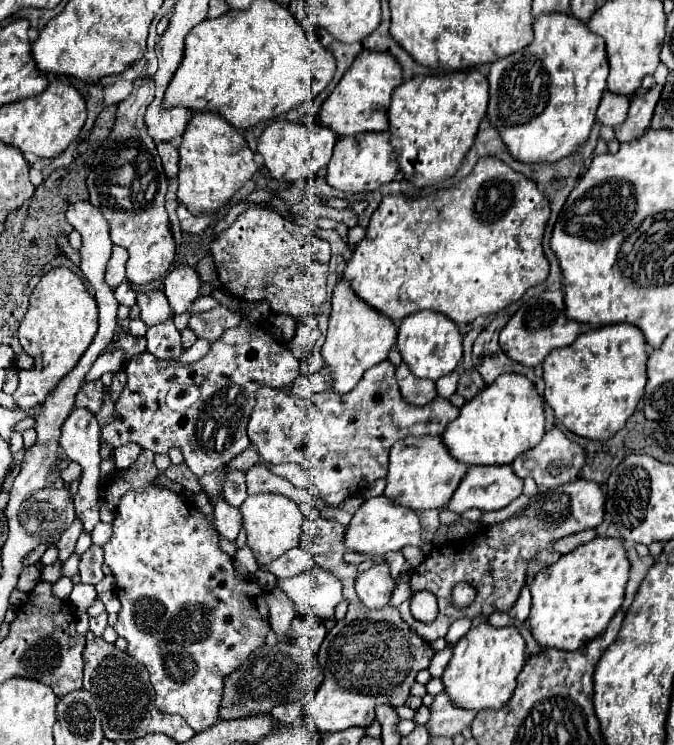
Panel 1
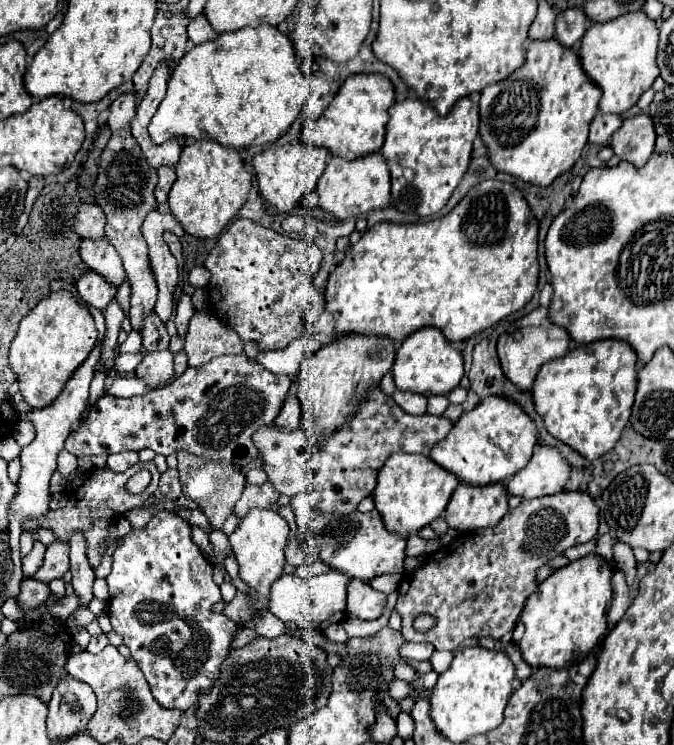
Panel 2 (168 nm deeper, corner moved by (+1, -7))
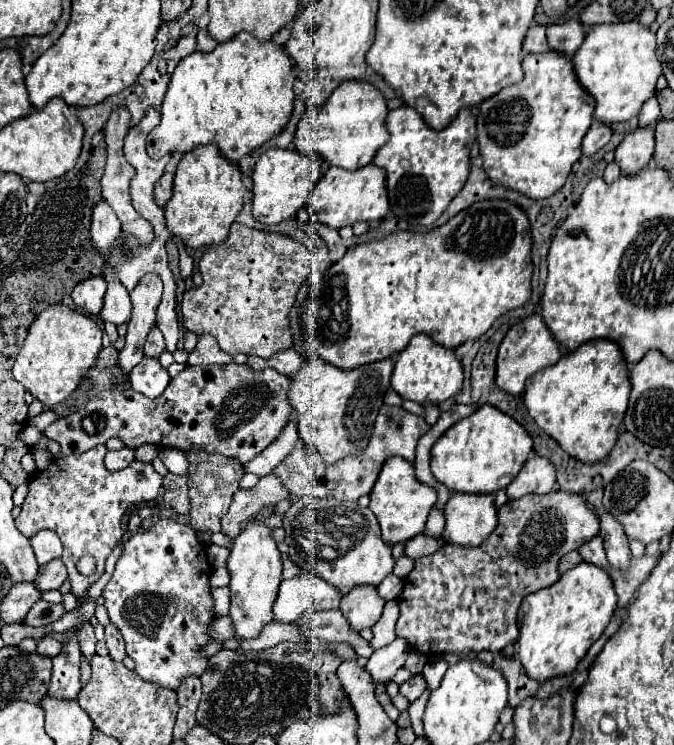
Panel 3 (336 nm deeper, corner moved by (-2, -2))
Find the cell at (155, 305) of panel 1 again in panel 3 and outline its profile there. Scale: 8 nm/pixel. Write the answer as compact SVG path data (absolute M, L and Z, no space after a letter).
M157 327L151 329L145 345L143 345L143 353L145 357L153 357L159 359L159 355L165 351L165 341L161 339L161 331L157 331Z

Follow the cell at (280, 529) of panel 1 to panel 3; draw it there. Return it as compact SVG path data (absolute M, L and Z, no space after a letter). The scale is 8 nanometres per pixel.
M251 521L237 535L237 539L233 539L233 547L227 559L227 571L231 577L229 617L235 627L235 639L257 639L261 629L273 621L272 607L281 583L281 555L277 551L275 541L269 535L267 525Z

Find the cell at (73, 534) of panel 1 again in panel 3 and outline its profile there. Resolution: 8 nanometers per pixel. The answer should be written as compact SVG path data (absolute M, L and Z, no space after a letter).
M53 559L51 563L39 569L35 585L39 591L49 591L49 589L59 589L65 581L67 581L65 565L59 559Z

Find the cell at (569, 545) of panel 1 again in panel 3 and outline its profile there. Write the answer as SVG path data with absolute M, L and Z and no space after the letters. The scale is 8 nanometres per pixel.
M597 535L593 537L589 543L585 543L581 549L579 549L583 561L599 567L599 569L605 569L605 571L611 571L611 565L605 557L605 549L603 549L603 539Z

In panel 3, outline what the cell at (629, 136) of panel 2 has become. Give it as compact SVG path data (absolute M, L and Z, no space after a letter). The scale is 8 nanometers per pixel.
M639 127L629 133L615 151L615 163L623 175L637 175L653 157L653 127Z

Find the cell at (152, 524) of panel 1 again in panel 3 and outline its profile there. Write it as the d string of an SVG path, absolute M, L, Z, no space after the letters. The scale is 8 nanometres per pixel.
M159 519L149 529L135 533L115 563L115 571L107 585L103 587L105 607L111 623L121 631L127 647L127 655L135 661L135 671L145 681L159 683L161 687L177 689L181 675L199 675L205 671L205 657L199 657L197 647L211 641L207 629L211 625L211 585L209 585L211 565L207 561L207 549L199 541L191 527L177 523L175 519Z

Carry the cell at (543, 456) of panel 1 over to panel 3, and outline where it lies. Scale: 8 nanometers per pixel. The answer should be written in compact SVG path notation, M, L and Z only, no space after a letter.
M531 455L521 469L521 475L509 483L507 497L509 501L521 499L525 495L545 495L555 489L555 473L553 473L553 463L549 459L541 459L539 455Z

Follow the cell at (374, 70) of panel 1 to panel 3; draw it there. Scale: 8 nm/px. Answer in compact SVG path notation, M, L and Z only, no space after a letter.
M341 83L321 108L306 108L295 131L295 149L323 159L333 167L357 171L369 165L377 149L389 139L385 117L385 101L373 87L365 87L363 83Z

